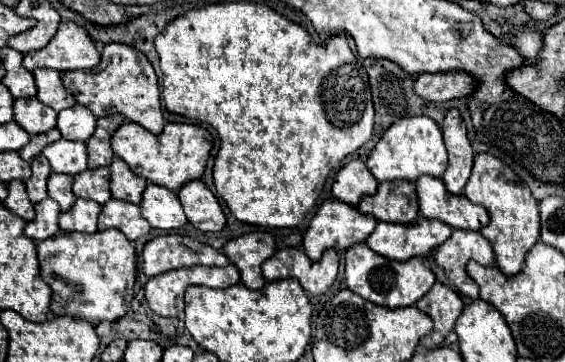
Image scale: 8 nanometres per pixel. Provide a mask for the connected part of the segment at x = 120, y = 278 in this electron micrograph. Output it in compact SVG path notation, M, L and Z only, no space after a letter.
M110 228L106 232L94 232L94 234L58 232L52 238L38 242L36 250L38 250L38 260L40 260L40 276L52 288L50 308L56 316L80 318L96 326L102 320L114 322L128 312L130 300L134 296L132 288L136 282L136 252L130 240L120 230Z

